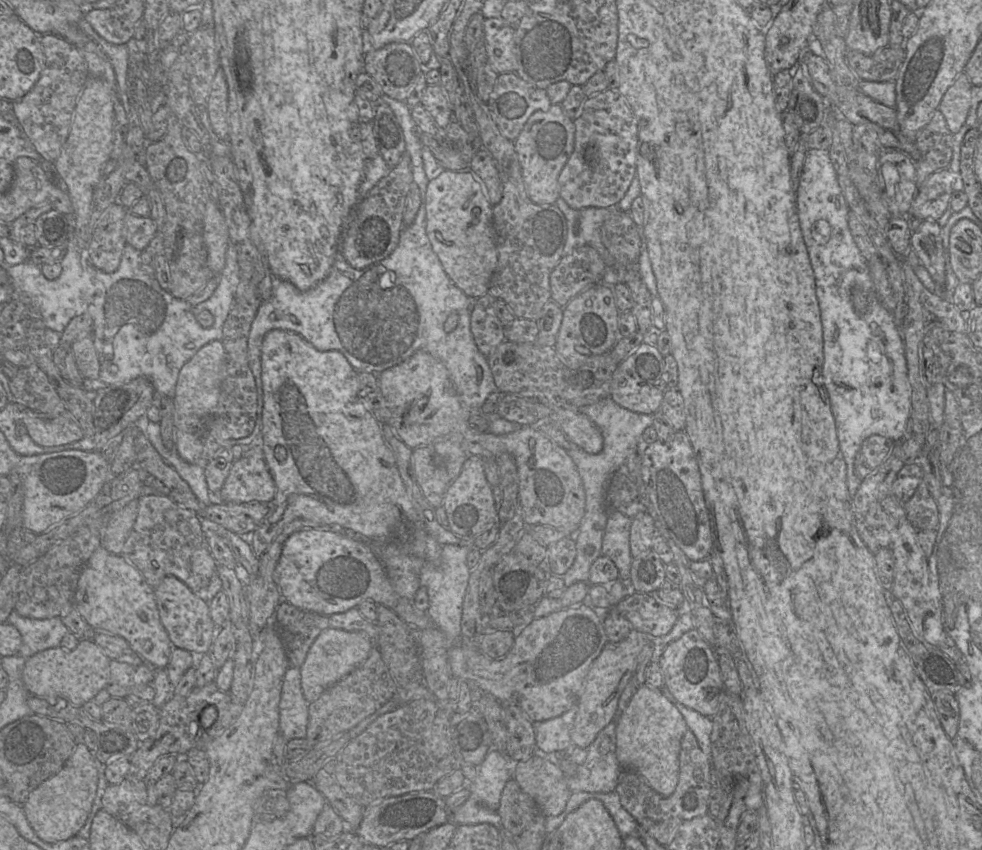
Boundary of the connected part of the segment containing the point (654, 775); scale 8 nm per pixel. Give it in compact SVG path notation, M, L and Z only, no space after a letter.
M642 684L617 719L616 756L621 769L638 773L660 795L671 795L678 782L681 740L687 730L683 716L663 694L663 688Z

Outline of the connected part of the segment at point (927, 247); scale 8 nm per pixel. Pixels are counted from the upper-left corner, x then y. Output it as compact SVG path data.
M923 220L920 227L912 233L911 236L911 249L915 251L921 263L931 274L932 279L939 287L939 292L946 283L946 265L947 265L947 252L943 248L941 226L934 220Z

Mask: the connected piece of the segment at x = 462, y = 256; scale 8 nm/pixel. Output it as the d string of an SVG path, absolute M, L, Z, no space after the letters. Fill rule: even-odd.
M441 168L441 172L428 181L425 196L427 237L454 285L474 299L487 293L498 260L492 207L483 184L470 170Z

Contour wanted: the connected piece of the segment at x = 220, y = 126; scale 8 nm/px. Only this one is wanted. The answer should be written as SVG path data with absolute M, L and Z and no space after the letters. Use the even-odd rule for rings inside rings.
M219 68L213 78L211 91L207 100L208 119L213 131L228 142L228 86L225 74Z

